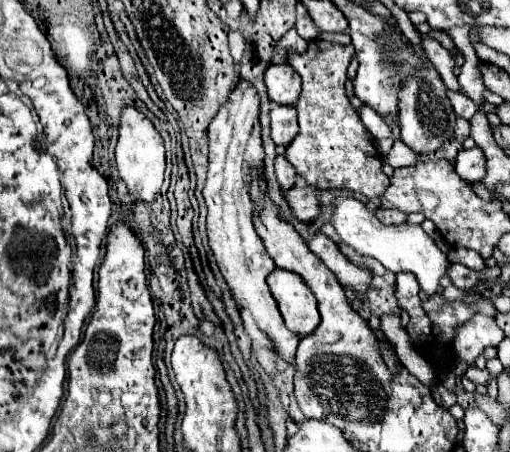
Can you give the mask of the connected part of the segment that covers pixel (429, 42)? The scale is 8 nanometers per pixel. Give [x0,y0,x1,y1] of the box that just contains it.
[420,35,462,93]

